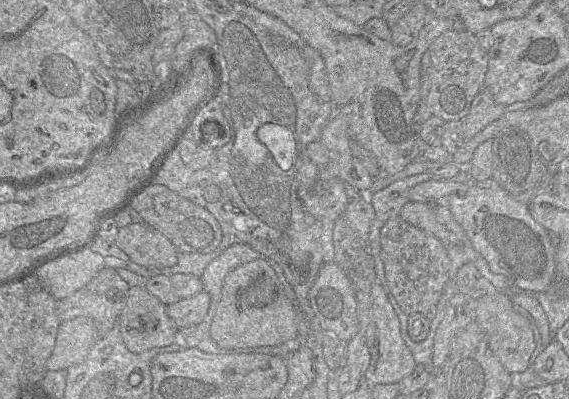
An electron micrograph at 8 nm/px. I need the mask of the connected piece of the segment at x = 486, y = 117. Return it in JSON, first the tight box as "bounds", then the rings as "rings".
{"bounds":[460,89,505,140],"rings":[[[483,89],[474,97],[468,113],[460,120],[465,140],[470,140],[491,122],[505,113],[505,107],[494,102],[490,91]]]}

